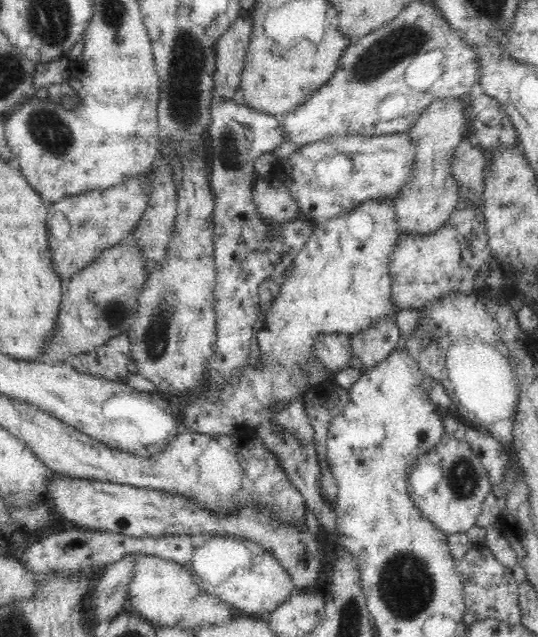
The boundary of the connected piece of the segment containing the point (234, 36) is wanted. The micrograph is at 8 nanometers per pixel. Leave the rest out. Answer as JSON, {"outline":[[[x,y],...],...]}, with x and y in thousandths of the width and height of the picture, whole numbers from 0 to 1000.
{"outline":[[[442,28],[439,41],[420,47],[420,57],[403,64],[398,143],[416,157],[431,157],[446,141],[446,122],[461,75],[461,53],[465,53],[465,35]]]}

